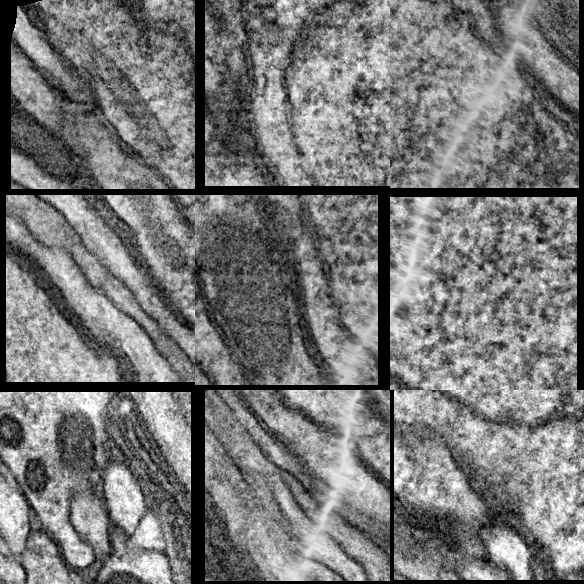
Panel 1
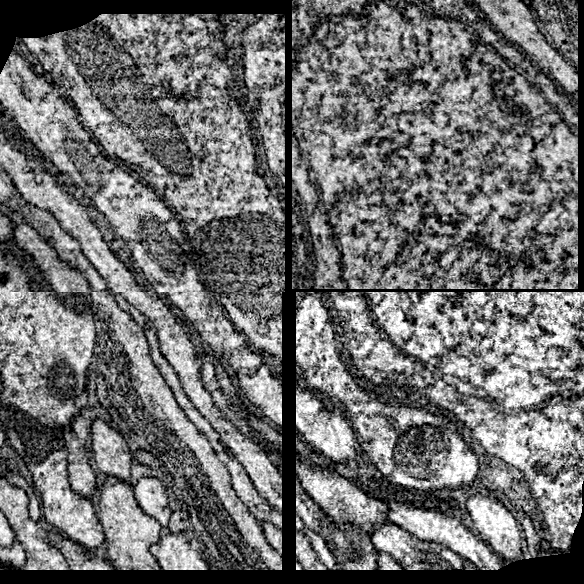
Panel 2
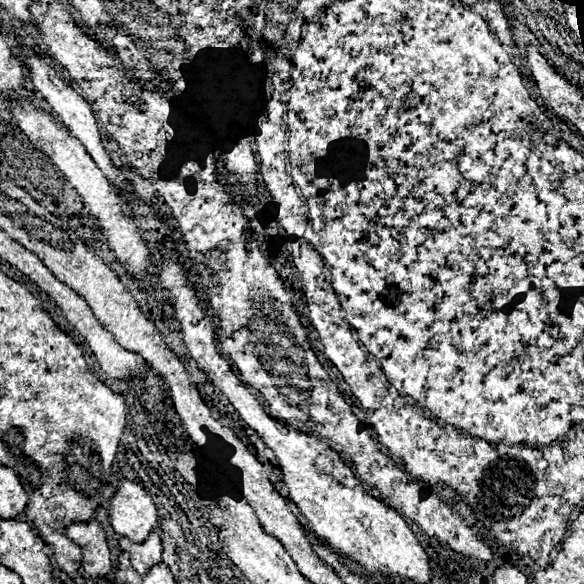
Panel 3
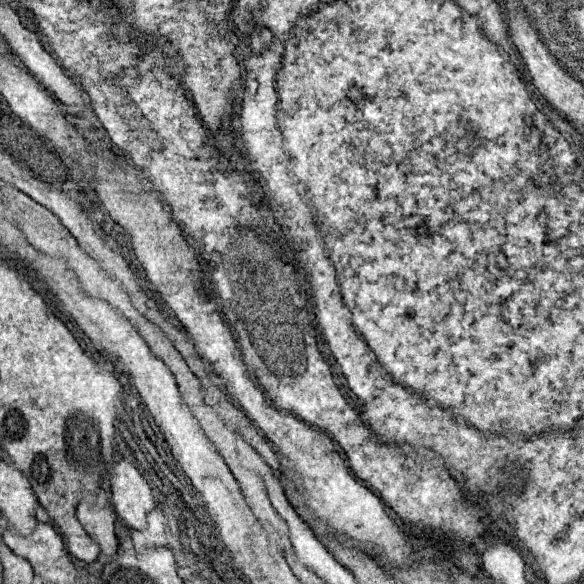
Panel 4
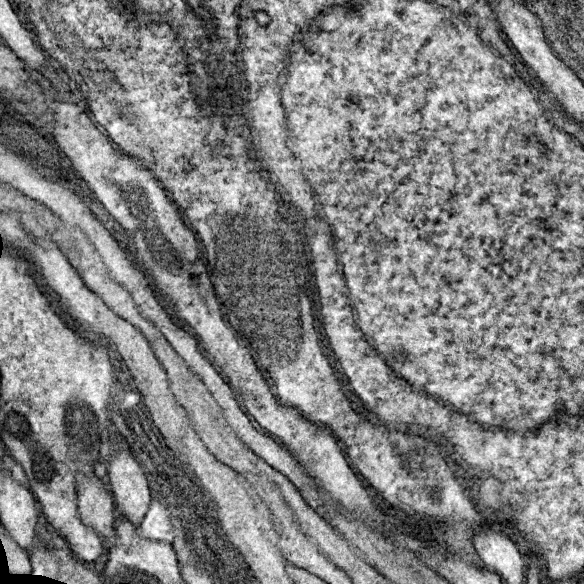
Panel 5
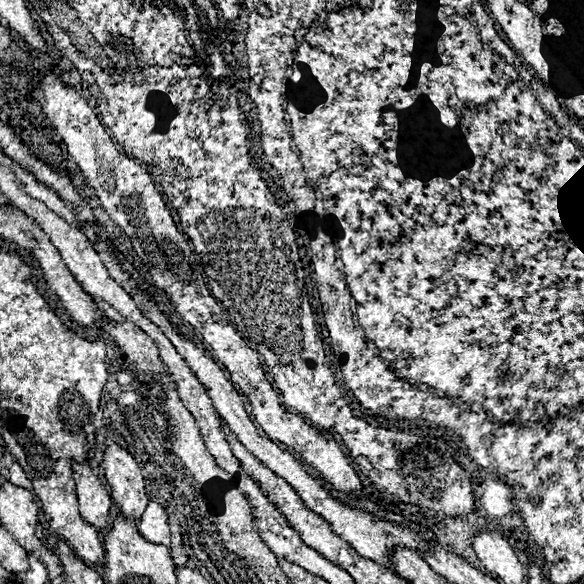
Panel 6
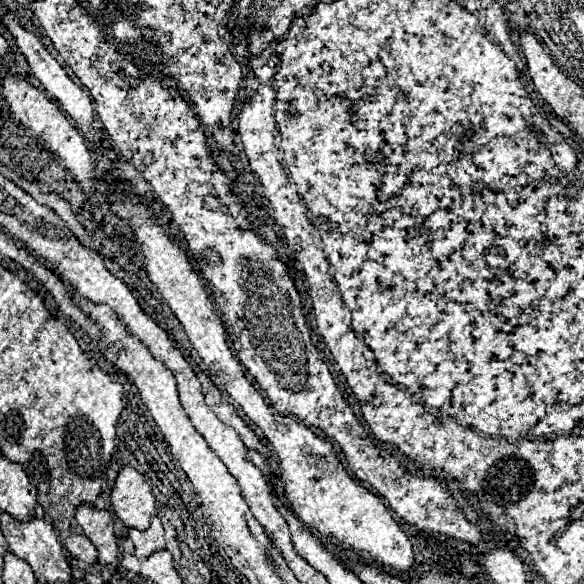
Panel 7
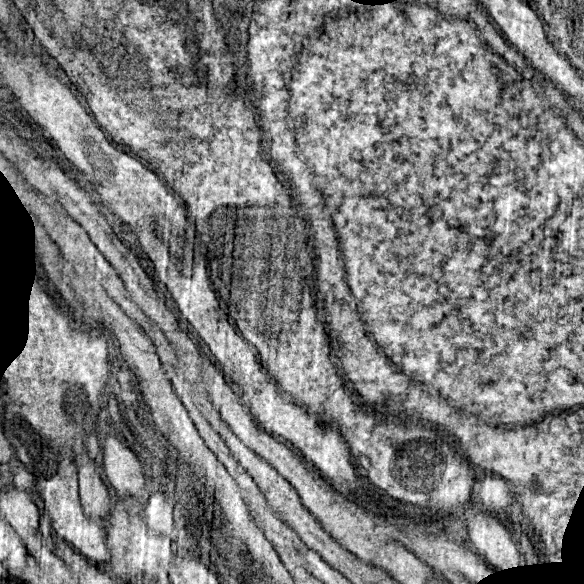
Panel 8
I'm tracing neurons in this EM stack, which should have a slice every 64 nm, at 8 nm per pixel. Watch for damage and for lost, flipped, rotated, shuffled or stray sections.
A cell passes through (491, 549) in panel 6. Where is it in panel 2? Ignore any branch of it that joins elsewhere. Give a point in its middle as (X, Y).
(492, 520)

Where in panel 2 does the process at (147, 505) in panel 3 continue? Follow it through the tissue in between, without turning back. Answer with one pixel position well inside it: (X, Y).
(113, 457)

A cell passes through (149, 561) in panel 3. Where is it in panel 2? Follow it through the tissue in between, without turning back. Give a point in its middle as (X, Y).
(150, 495)

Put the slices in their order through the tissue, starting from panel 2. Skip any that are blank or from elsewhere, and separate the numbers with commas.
2, 8, 6, 5, 1, 4, 7, 3

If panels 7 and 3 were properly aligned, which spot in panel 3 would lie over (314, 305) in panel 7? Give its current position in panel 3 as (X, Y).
(314, 311)

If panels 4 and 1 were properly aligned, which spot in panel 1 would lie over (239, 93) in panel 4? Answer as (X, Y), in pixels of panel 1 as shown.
(247, 88)

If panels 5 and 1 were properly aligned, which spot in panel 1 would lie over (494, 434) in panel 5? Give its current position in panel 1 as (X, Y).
(500, 425)

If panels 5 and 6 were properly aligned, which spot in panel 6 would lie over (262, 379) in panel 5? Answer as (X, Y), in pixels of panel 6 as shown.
(269, 387)

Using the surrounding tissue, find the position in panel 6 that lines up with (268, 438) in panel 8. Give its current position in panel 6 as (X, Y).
(271, 444)

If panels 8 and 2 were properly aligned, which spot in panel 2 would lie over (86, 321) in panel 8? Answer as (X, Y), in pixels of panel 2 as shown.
(75, 307)

